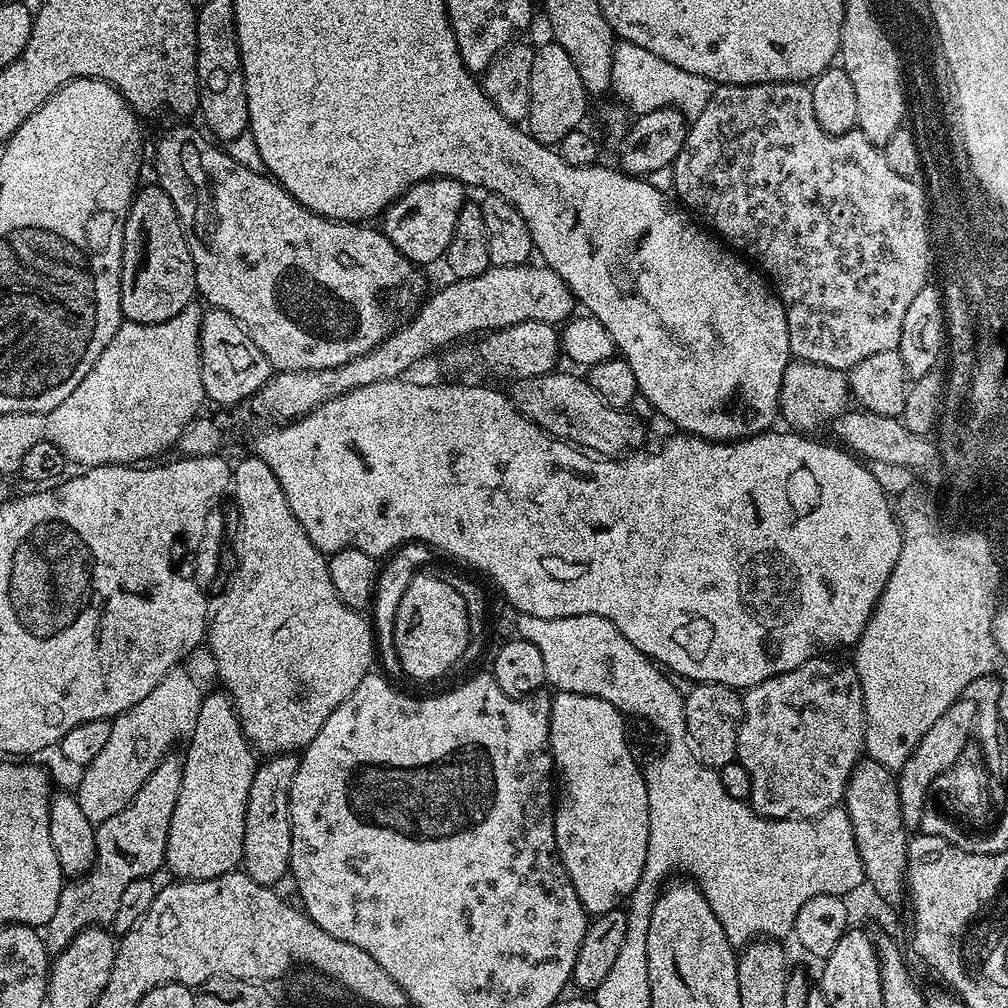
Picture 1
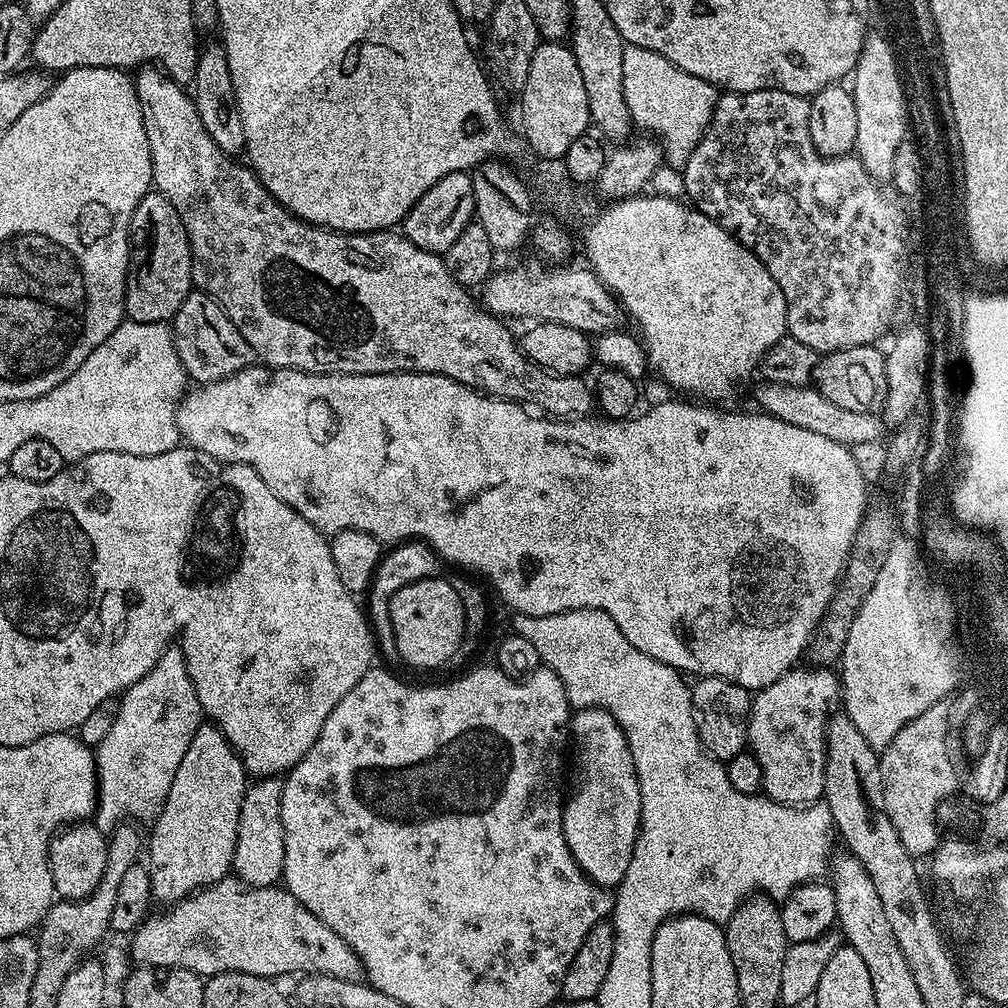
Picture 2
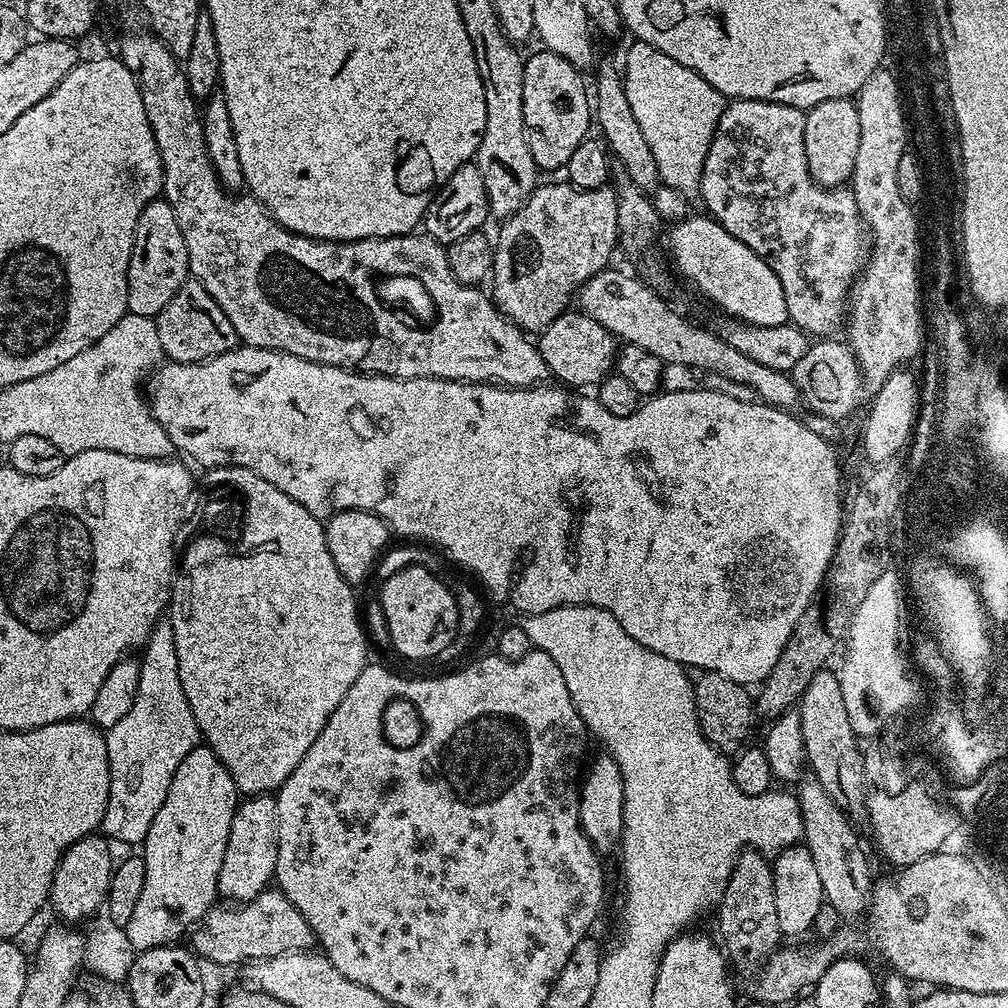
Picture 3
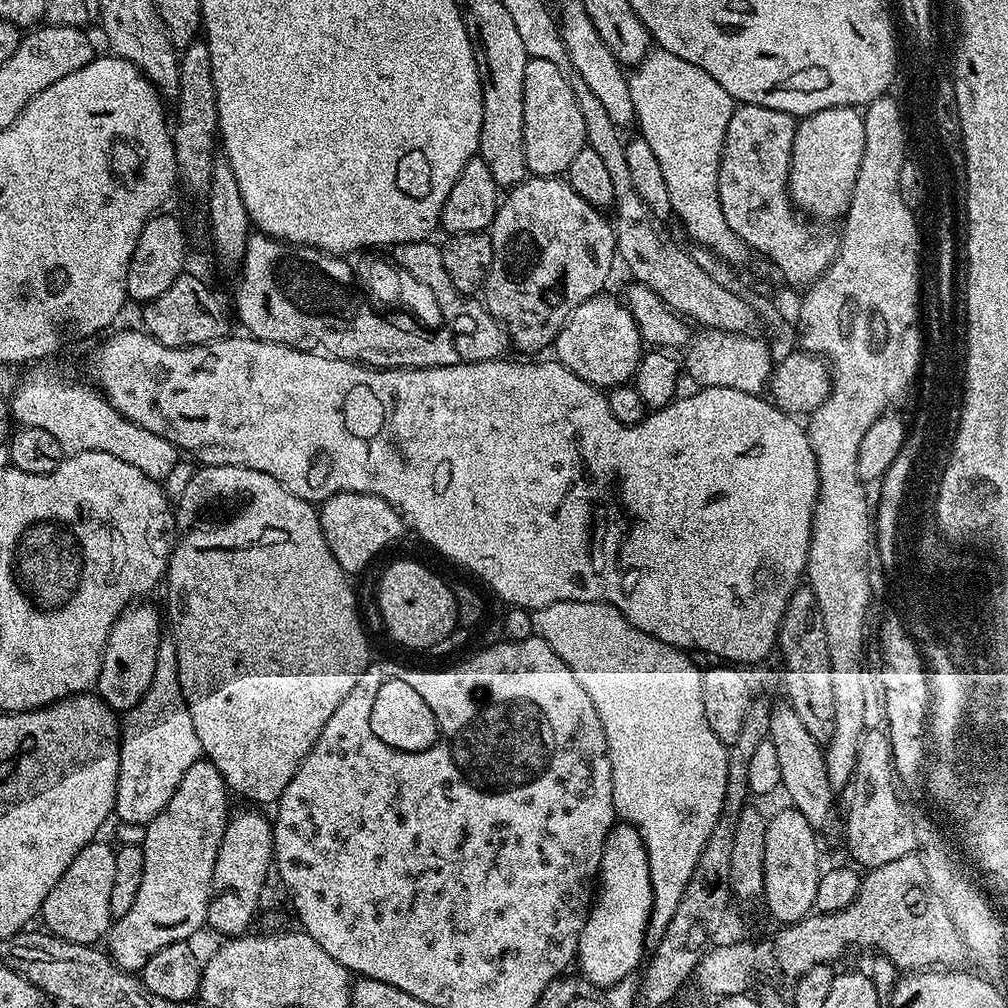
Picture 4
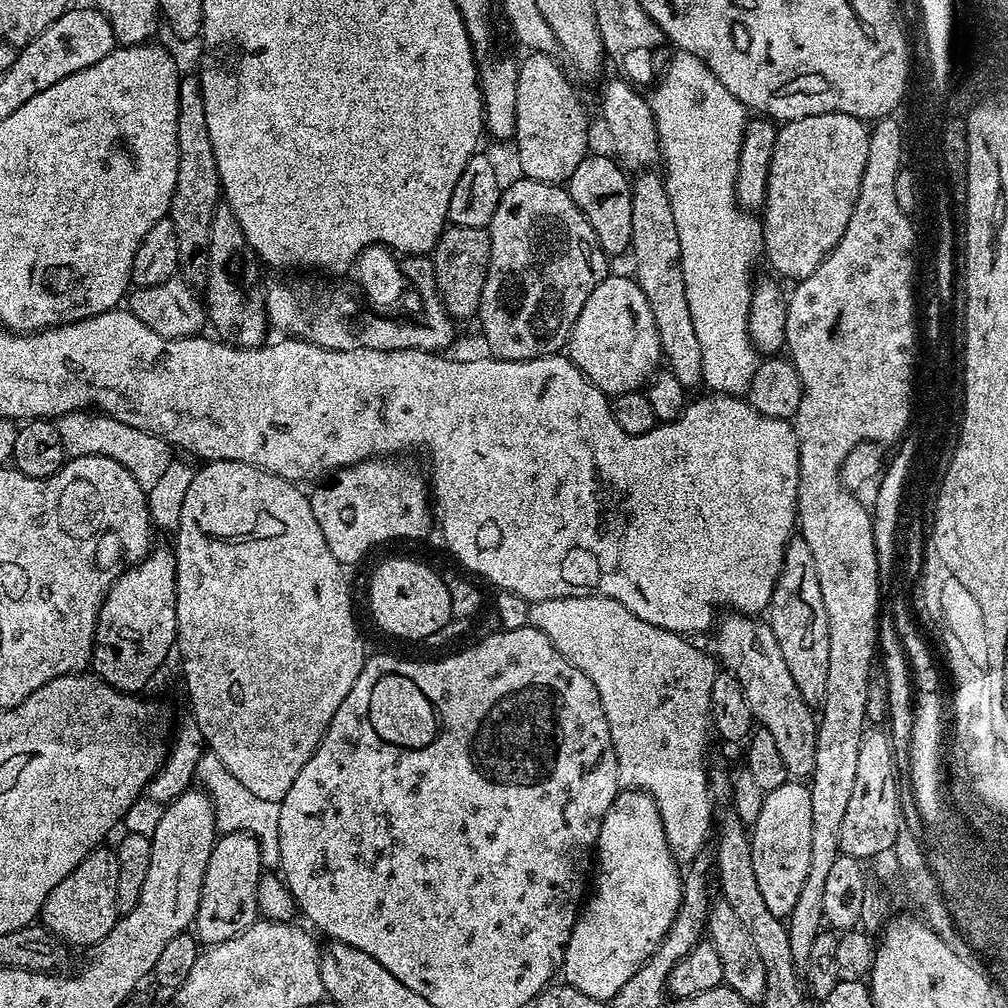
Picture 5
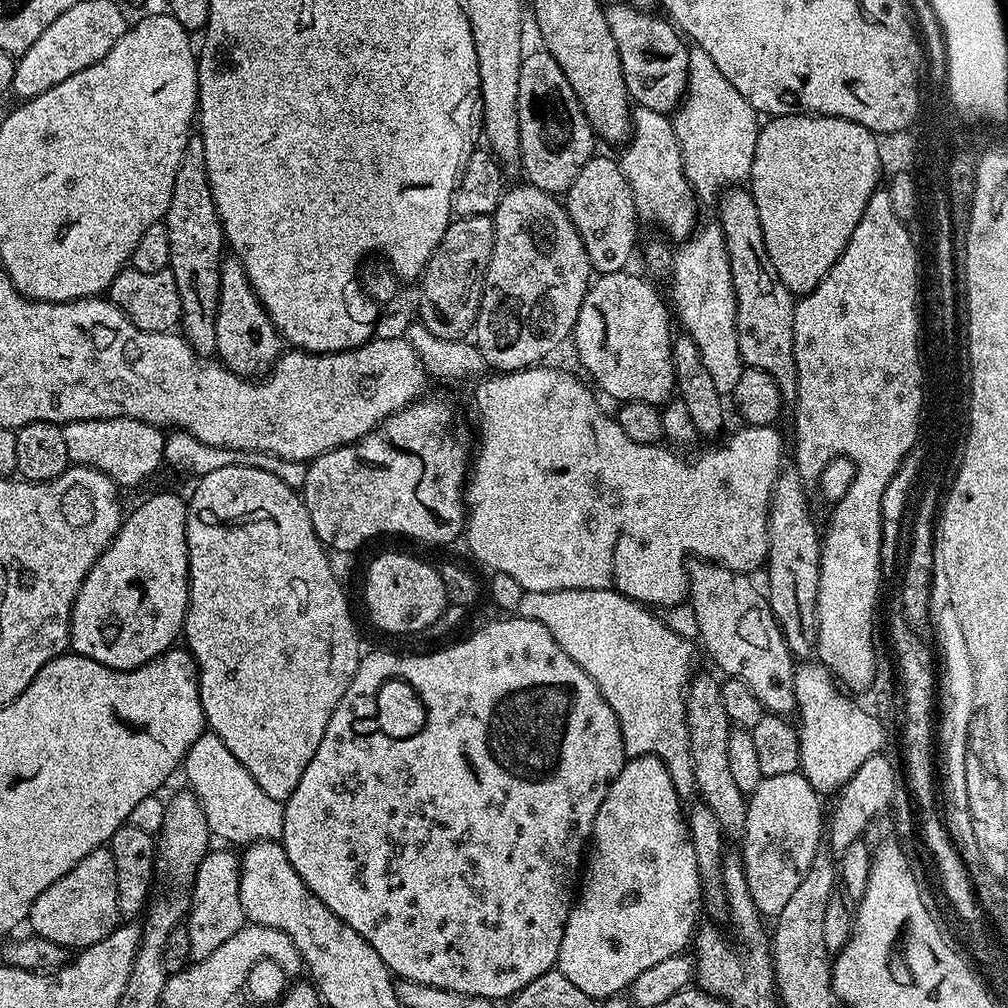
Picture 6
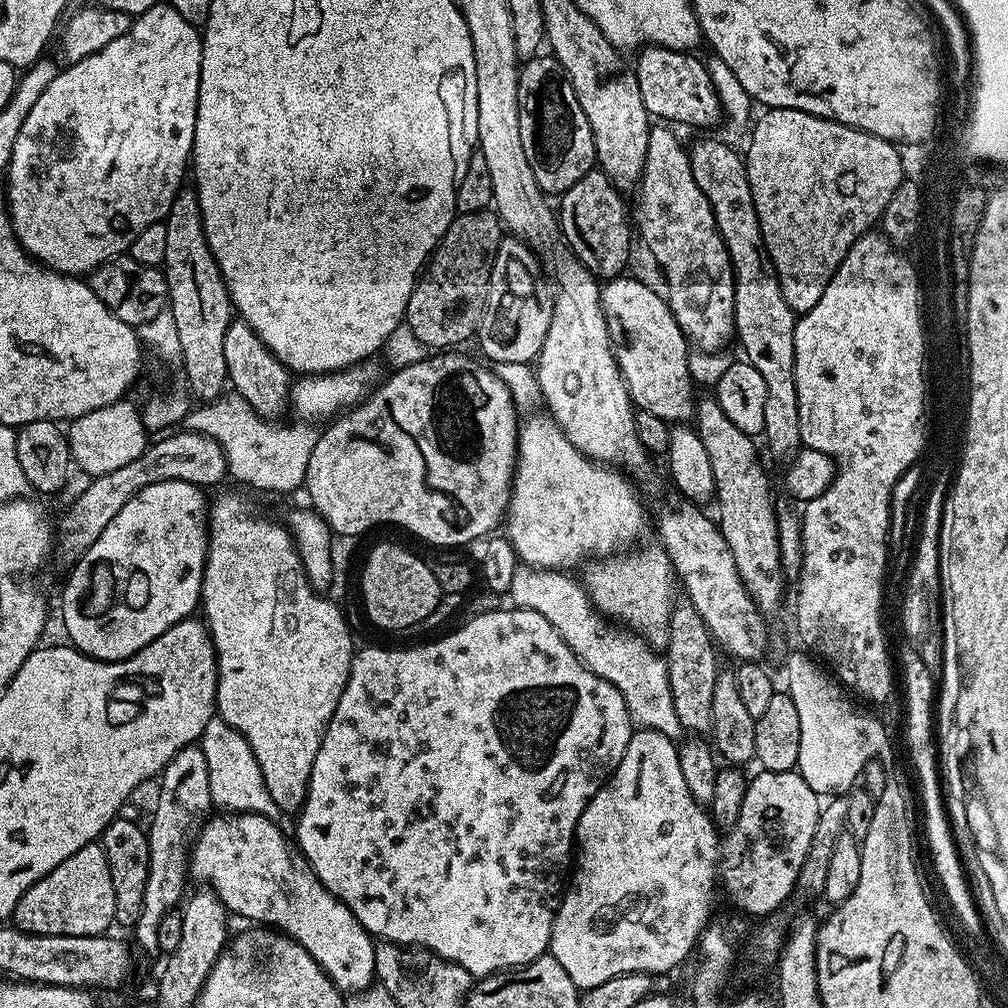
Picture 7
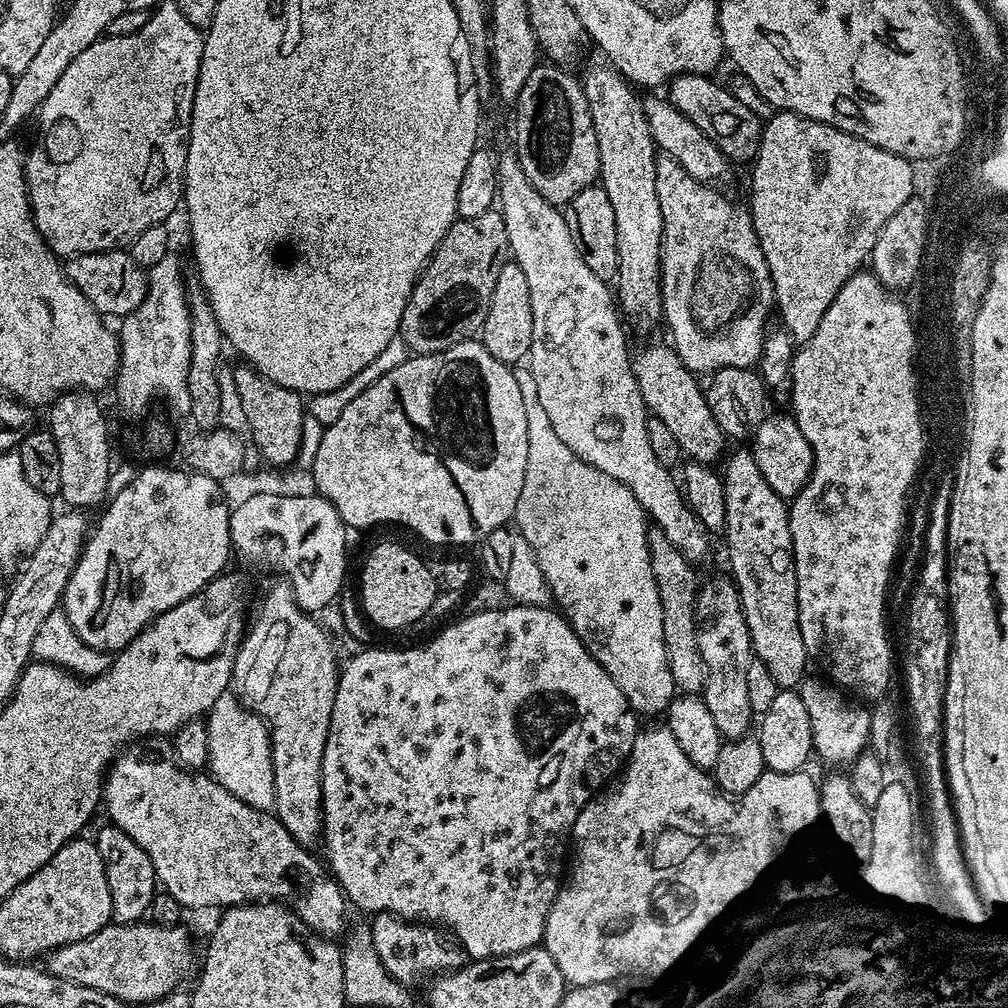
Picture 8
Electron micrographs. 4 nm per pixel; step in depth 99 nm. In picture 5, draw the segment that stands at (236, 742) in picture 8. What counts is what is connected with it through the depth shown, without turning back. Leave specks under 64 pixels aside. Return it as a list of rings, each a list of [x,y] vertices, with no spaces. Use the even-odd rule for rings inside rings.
[[[205,751],[200,757],[196,767],[195,779],[199,787],[207,792],[212,809],[214,810],[214,822],[217,833],[245,832],[250,834],[260,844],[260,858],[263,867],[268,870],[279,869],[280,847],[278,846],[278,818],[280,817],[280,805],[274,802],[266,802],[266,798],[258,798],[251,790],[246,790],[226,766],[212,752]]]

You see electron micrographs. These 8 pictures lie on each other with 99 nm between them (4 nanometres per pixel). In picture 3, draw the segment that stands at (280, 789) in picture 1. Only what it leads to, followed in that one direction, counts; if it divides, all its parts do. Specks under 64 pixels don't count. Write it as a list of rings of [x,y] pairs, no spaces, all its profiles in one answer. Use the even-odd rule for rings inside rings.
[[[275,795],[241,799],[230,822],[230,838],[226,838],[226,858],[222,858],[222,870],[218,874],[219,895],[229,896],[232,902],[253,900],[273,883],[277,862],[278,810]]]

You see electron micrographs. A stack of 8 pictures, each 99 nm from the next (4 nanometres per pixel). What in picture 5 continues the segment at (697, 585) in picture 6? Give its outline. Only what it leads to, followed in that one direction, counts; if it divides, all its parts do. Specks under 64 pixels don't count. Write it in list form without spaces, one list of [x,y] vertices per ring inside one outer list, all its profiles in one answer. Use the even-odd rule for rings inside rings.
[[[752,614],[728,615],[732,616],[724,621],[721,619],[714,628],[715,655],[719,663],[738,678],[746,694],[746,702],[750,702],[753,721],[759,727],[770,730],[778,751],[782,753],[782,762],[786,762],[789,777],[811,777],[816,765],[818,727],[813,705],[807,704],[802,694],[798,694],[798,686],[794,686],[794,677],[790,670],[786,670],[786,661],[782,658],[782,650],[778,647],[778,638],[774,638],[772,627]]]

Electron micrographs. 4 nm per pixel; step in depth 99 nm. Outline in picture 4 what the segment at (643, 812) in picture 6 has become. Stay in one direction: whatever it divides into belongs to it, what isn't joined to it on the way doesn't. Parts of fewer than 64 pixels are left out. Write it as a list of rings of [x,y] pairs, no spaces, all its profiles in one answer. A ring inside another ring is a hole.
[[[617,823],[609,832],[604,843],[604,853],[598,873],[598,895],[595,897],[588,921],[580,935],[575,963],[580,964],[579,975],[589,980],[596,988],[607,990],[618,982],[629,979],[632,971],[641,967],[645,959],[644,940],[648,936],[648,920],[652,916],[652,883],[646,846],[640,837],[640,831],[630,824]]]

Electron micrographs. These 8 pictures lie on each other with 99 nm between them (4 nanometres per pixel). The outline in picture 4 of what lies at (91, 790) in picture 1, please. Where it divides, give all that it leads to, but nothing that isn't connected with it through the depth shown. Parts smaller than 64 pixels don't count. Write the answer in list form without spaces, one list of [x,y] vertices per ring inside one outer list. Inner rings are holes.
[[[161,635],[158,646],[158,662],[154,662],[154,678],[150,678],[150,686],[146,694],[128,712],[123,713],[120,730],[120,769],[118,770],[118,786],[116,787],[115,819],[124,824],[140,824],[146,826],[174,798],[174,790],[178,790],[178,782],[182,782],[186,770],[194,766],[194,762],[202,759],[198,734],[194,731],[194,718],[190,718],[190,710],[186,698],[178,682],[178,658],[171,635]]]

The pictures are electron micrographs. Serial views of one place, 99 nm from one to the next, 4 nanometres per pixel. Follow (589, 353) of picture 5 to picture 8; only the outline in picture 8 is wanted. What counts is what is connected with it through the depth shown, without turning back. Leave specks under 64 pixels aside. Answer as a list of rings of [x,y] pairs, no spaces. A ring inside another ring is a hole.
[[[652,344],[642,349],[635,353],[632,362],[632,373],[636,376],[644,406],[655,419],[666,422],[685,457],[698,464],[715,465],[715,460],[719,461],[725,455],[724,431],[718,422],[714,422],[714,414],[710,414],[705,389],[696,381],[699,379],[679,360],[675,348],[664,344]]]

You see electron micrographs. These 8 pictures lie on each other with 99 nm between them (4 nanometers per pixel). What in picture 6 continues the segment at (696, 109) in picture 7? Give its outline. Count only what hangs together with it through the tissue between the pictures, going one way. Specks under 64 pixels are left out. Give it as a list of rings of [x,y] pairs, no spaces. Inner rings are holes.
[[[630,2],[609,3],[604,13],[610,34],[614,34],[614,46],[622,62],[629,97],[634,98],[639,107],[665,114],[675,113],[688,91],[690,48],[685,37],[663,15],[655,16],[655,11],[636,8]]]

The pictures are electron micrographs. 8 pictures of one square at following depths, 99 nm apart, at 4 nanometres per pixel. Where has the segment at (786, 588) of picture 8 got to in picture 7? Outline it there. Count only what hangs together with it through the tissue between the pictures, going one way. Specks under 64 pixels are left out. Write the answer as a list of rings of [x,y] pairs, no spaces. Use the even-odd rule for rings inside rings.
[[[708,398],[695,405],[694,427],[696,433],[702,438],[702,446],[706,446],[706,455],[710,458],[710,470],[714,470],[714,482],[716,494],[714,504],[720,507],[718,515],[718,527],[720,533],[726,538],[726,546],[730,546],[730,554],[734,554],[734,566],[738,566],[738,574],[746,586],[746,590],[752,596],[760,611],[771,614],[780,604],[784,596],[784,580],[786,573],[782,567],[780,547],[778,546],[778,522],[776,514],[777,505],[772,505],[772,488],[768,485],[768,476],[760,465],[760,456],[756,453],[757,441],[753,437],[742,434],[730,418],[726,418],[726,410],[718,406],[715,398]]]

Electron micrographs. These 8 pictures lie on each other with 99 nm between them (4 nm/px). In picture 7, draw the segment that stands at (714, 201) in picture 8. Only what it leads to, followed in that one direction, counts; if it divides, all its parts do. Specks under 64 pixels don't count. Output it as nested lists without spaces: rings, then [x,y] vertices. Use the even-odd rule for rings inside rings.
[[[652,126],[648,130],[648,149],[646,150],[646,162],[644,163],[644,172],[640,175],[640,183],[638,185],[638,193],[640,192],[640,209],[637,212],[634,212],[634,224],[638,229],[638,236],[644,239],[644,244],[648,247],[648,252],[650,255],[656,259],[656,264],[658,267],[664,271],[664,280],[668,283],[668,292],[666,291],[666,299],[668,306],[672,311],[674,318],[681,331],[684,332],[684,335],[688,337],[689,341],[693,345],[696,344],[701,353],[704,354],[716,354],[721,350],[724,350],[724,347],[728,343],[733,343],[734,333],[736,331],[736,279],[732,277],[732,263],[728,257],[728,251],[726,246],[722,242],[720,237],[720,231],[716,229],[716,219],[712,213],[712,207],[710,202],[706,198],[706,194],[702,194],[702,190],[698,190],[698,186],[694,182],[692,177],[692,171],[688,165],[688,153],[682,147],[680,149],[680,140],[671,132],[673,129],[668,126]]]

